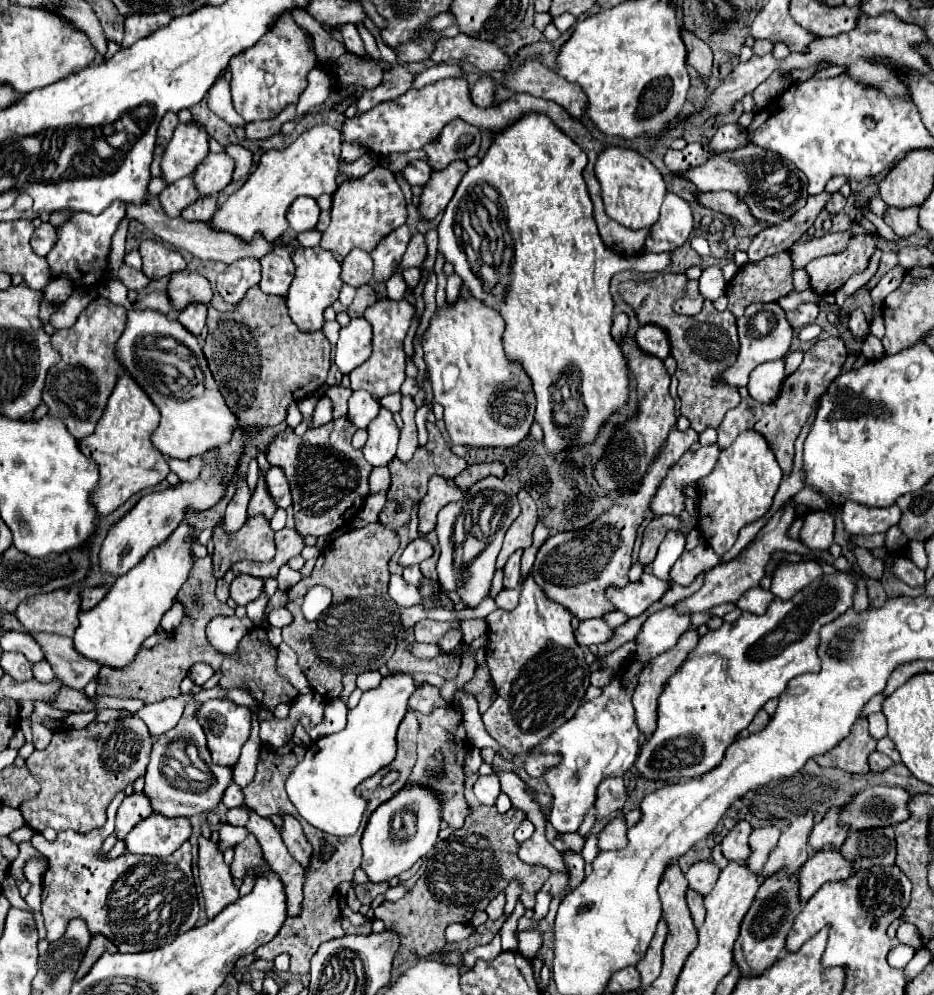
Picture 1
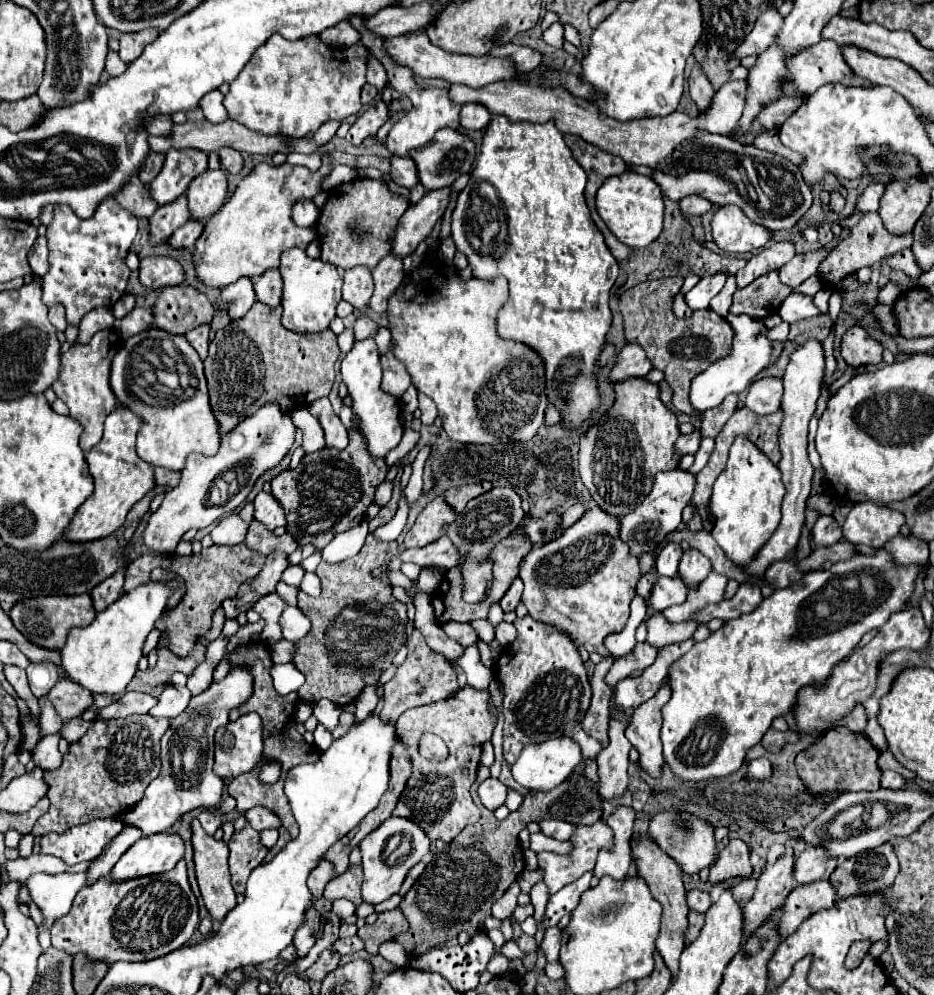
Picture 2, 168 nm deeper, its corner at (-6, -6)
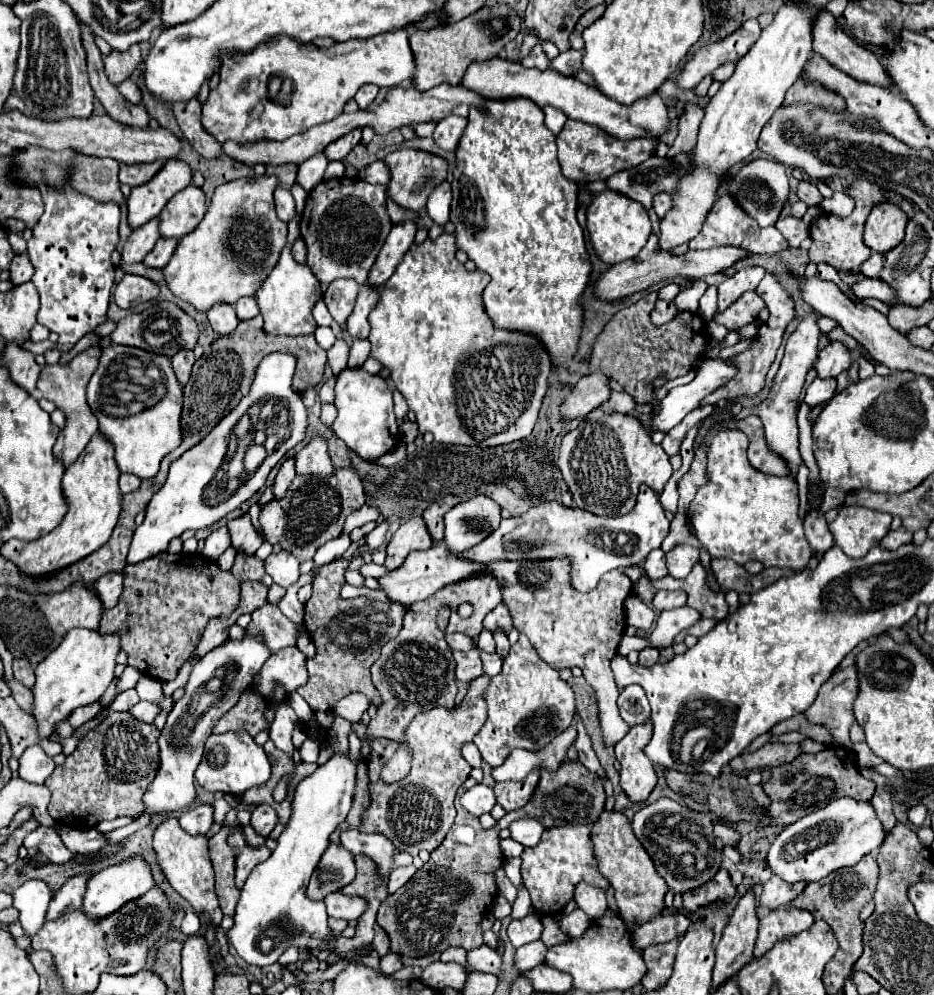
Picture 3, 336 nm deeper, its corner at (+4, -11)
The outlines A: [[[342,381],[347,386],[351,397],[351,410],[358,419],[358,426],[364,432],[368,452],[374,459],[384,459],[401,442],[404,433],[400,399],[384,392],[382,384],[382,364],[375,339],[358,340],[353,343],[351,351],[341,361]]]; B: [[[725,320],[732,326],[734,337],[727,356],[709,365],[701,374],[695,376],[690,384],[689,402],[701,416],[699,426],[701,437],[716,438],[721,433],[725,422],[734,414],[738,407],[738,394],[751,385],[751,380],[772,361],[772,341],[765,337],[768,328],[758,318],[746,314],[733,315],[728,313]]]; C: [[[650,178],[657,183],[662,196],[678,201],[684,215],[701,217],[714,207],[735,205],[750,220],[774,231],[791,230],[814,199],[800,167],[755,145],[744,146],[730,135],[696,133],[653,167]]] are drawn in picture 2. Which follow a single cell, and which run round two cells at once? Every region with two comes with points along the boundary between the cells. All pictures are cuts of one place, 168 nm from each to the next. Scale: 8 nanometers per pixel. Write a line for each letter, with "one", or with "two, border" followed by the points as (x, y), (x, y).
A: one
B: two, border (737, 395), (727, 395), (718, 405), (705, 409), (699, 414)
C: two, border (678, 201), (682, 197), (695, 194), (704, 197), (714, 206)

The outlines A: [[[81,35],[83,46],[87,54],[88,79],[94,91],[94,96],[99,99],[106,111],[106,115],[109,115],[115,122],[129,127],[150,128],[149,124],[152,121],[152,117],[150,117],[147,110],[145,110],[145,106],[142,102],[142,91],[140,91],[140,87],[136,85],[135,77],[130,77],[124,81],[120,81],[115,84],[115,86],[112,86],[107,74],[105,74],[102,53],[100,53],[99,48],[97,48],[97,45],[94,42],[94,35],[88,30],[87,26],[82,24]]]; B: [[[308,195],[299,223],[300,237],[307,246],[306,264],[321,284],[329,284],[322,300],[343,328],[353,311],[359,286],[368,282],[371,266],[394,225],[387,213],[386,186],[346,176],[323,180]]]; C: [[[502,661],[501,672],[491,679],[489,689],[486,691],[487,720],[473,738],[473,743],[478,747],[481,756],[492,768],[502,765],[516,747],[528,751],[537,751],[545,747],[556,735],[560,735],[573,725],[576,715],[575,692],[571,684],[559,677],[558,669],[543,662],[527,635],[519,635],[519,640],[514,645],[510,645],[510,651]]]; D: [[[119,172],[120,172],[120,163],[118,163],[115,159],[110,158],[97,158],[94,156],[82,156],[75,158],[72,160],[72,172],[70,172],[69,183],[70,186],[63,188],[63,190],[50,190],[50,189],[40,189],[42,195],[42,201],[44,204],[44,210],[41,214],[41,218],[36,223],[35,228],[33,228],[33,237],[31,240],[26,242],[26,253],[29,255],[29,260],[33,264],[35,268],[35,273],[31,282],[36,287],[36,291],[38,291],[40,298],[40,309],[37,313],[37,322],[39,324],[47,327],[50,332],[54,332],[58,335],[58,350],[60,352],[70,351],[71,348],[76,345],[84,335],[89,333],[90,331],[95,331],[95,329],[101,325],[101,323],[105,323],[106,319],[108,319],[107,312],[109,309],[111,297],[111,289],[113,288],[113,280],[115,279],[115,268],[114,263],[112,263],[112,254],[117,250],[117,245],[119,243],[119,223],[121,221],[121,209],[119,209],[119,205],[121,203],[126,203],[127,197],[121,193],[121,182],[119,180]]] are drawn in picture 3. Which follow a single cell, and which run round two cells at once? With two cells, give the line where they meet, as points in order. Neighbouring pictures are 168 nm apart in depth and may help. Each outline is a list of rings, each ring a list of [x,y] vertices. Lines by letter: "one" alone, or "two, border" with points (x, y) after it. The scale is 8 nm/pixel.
A: two, border (115, 86), (130, 102), (141, 102)
B: two, border (329, 284), (335, 278), (350, 277), (359, 285)
C: one
D: two, border (69, 186), (100, 202), (111, 201), (118, 205)

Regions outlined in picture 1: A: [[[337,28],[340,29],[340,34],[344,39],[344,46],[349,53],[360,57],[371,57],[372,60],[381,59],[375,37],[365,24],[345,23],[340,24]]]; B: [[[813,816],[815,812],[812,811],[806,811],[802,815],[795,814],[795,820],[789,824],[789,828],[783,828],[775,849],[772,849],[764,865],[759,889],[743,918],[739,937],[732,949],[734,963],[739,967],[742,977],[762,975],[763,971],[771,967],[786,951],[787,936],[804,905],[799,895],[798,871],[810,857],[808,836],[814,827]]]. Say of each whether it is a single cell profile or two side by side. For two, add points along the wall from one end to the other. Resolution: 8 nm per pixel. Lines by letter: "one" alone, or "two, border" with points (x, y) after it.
A: two, border (356, 25), (356, 30), (368, 56)
B: two, border (797, 873), (788, 872), (782, 868), (763, 877)

